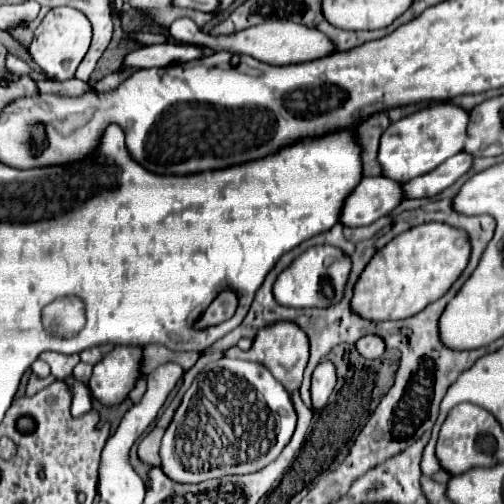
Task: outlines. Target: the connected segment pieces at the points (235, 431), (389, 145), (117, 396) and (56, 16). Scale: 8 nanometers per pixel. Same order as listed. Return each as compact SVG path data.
M221 357L209 363L187 389L171 425L161 441L161 471L175 483L203 483L207 479L221 479L223 475L247 475L263 469L279 457L289 443L297 423L295 407L285 387L261 363Z
M433 103L417 113L411 113L397 123L389 125L379 141L377 161L381 165L381 175L397 183L407 183L419 175L425 175L439 167L445 159L463 149L467 137L469 113L453 103Z
M115 347L93 369L89 387L93 397L105 405L119 405L141 377L143 349L141 347Z
M55 7L43 17L41 25L37 27L35 39L29 45L29 53L41 69L47 69L49 79L65 81L65 79L71 79L75 75L75 69L81 63L81 59L85 57L85 53L89 49L89 43L91 43L91 23L89 23L89 19L77 9Z

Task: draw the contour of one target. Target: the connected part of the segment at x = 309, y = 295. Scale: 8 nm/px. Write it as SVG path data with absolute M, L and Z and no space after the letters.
M315 245L301 253L275 279L275 301L285 307L329 307L343 297L343 287L351 271L351 261L345 253L331 245Z

